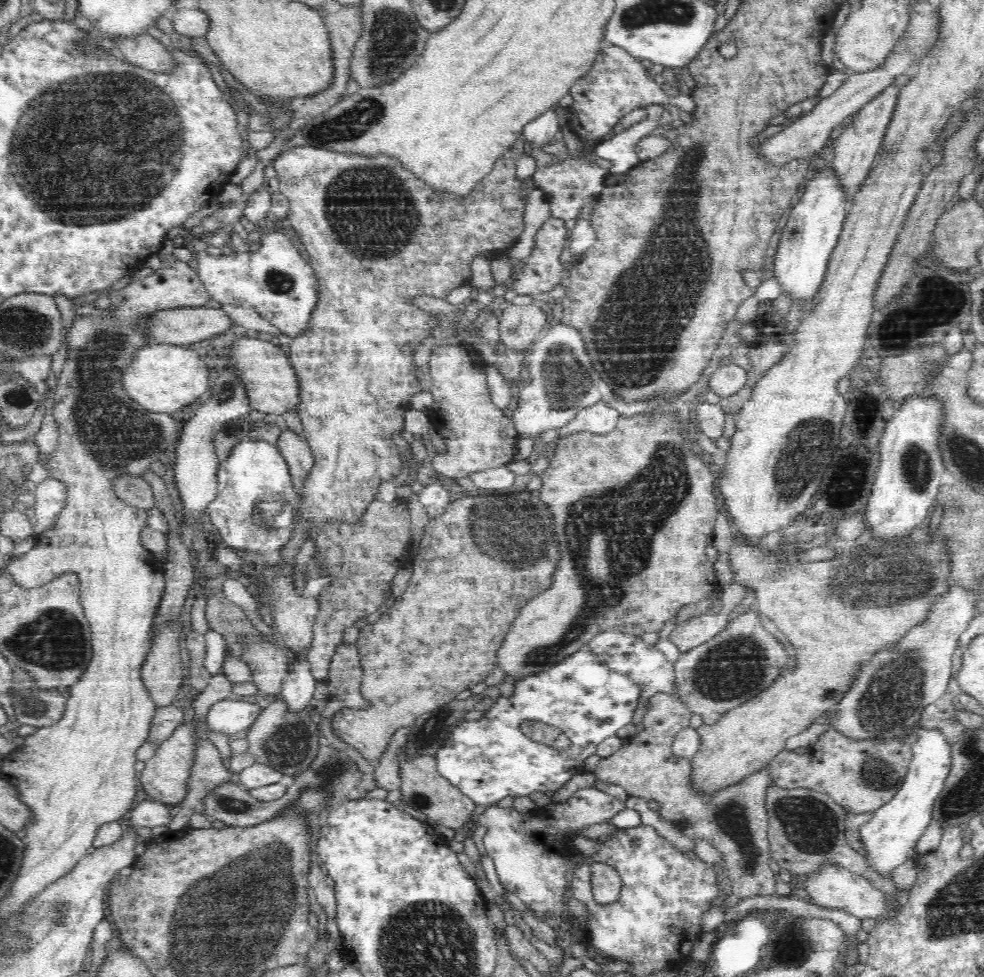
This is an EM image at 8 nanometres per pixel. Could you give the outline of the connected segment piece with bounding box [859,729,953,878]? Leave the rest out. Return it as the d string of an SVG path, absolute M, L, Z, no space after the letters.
M922 729L910 747L911 761L902 786L892 800L873 812L872 819L859 833L869 864L882 876L890 878L895 868L907 860L915 860L916 844L933 818L933 806L953 767L953 748L940 729Z

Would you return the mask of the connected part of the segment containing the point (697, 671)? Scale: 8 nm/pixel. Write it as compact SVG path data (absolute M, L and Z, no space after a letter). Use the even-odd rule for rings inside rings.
M756 610L736 615L729 623L728 628L721 630L708 642L681 653L674 665L678 697L694 714L701 716L706 725L714 724L725 712L752 700L754 696L757 697L777 680L784 670L792 670L796 666L796 657L790 656L788 650L770 632L764 630Z

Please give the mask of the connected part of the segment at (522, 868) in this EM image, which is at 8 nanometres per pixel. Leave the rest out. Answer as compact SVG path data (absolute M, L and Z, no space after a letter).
M589 787L577 790L568 802L562 802L554 810L548 810L548 818L539 817L537 811L522 814L513 808L504 809L496 804L486 808L480 814L478 822L488 829L483 837L484 848L496 866L504 890L516 894L533 914L548 914L548 926L552 926L557 933L564 932L564 926L568 926L568 916L564 916L564 898L567 898L564 892L568 886L566 874L576 864L574 858L564 858L570 856L572 847L572 844L566 842L570 840L566 832L578 832L588 826L608 822L626 808L626 802L618 801L601 789Z

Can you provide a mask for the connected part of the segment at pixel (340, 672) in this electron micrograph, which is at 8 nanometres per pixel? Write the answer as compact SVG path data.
M340 644L335 648L329 675L324 679L329 688L329 696L322 718L332 718L350 708L363 711L370 708L372 702L366 700L360 691L363 679L360 657L354 644Z

